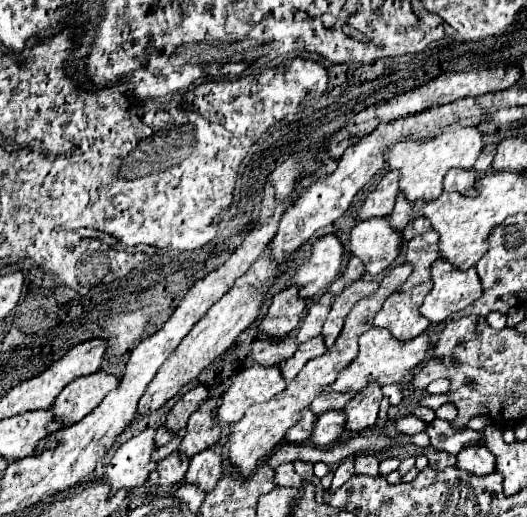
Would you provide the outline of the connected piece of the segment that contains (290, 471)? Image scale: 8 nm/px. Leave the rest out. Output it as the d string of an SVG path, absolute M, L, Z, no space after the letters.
M286 462L284 466L278 466L276 468L276 476L274 476L274 480L276 480L276 484L278 486L292 486L292 488L302 488L302 478L296 474L296 470L294 470L294 466L290 464L290 462Z

